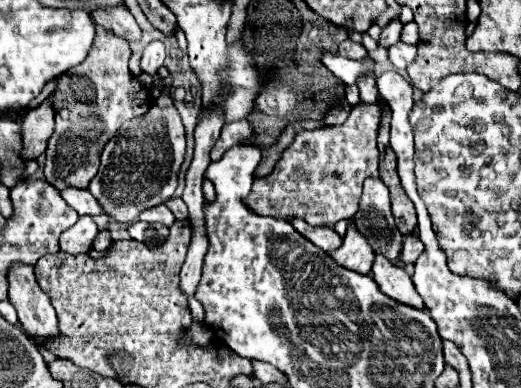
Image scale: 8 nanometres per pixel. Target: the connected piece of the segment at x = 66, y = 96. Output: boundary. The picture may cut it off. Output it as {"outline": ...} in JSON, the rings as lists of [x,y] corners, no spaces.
{"outline":[[[96,25],[96,45],[92,45],[88,57],[56,79],[56,87],[52,91],[56,127],[48,139],[44,165],[46,181],[54,189],[88,189],[88,183],[98,173],[104,145],[116,135],[124,121],[148,113],[152,93],[130,73],[130,53],[126,39]]]}

